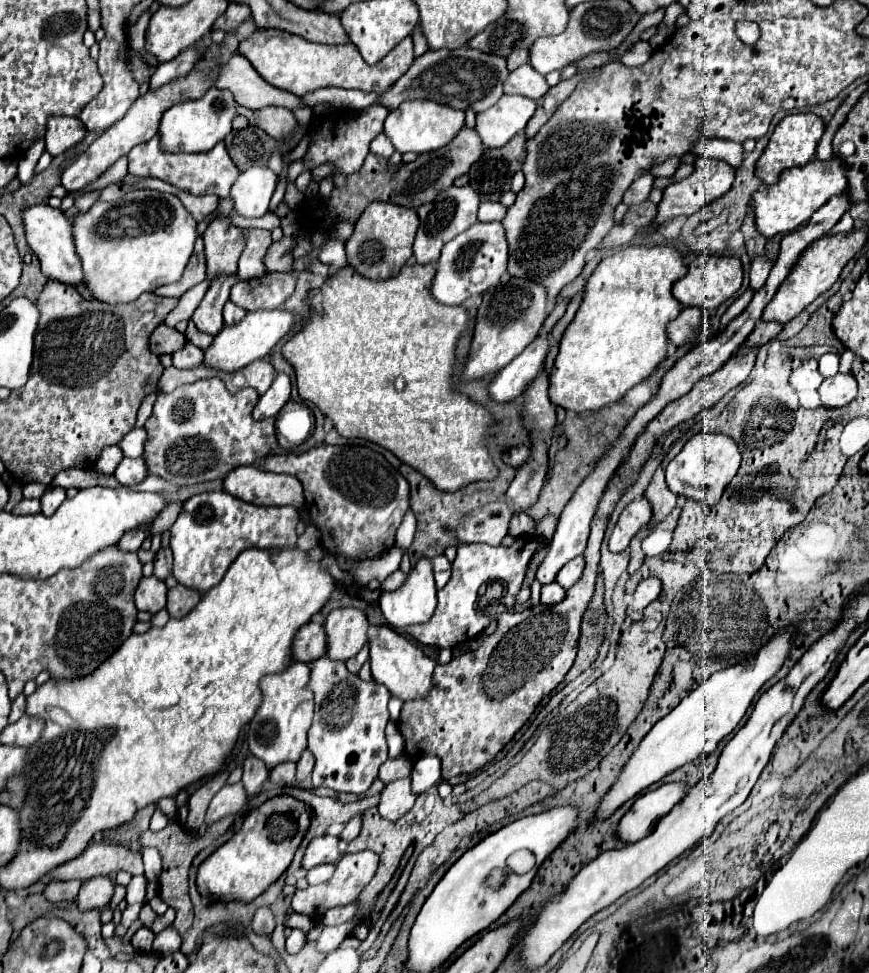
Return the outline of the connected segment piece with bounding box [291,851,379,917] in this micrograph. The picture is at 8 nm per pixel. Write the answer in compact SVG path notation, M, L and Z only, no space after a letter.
M373 851L345 853L341 857L341 861L337 863L335 875L327 883L321 883L321 885L315 885L315 887L307 887L305 891L297 891L293 895L293 905L291 907L293 907L295 913L307 915L307 917L321 917L325 911L329 911L333 907L349 905L349 903L353 903L359 897L361 889L373 879L373 875L377 873L377 867L379 867L379 857Z

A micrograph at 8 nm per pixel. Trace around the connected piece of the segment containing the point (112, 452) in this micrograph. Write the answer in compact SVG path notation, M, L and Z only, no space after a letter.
M111 445L111 447L105 447L101 451L101 457L97 459L95 467L101 469L101 471L105 471L105 473L113 473L115 467L117 467L117 463L121 463L121 459L123 459L121 447L119 445Z

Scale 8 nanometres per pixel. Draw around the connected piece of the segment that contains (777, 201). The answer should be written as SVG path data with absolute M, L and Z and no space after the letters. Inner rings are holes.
M833 153L829 161L813 159L805 167L783 171L779 183L771 185L767 193L757 191L757 195L753 195L751 205L757 217L757 231L769 239L779 233L791 233L807 223L813 211L819 211L833 195L841 195L841 191L847 189L847 167L849 165L837 153Z

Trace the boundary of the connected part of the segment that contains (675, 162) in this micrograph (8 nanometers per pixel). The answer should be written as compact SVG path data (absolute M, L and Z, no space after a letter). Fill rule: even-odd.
M671 157L669 161L663 161L663 163L655 165L649 173L655 175L655 177L671 177L679 165L681 165L681 159L679 157Z

